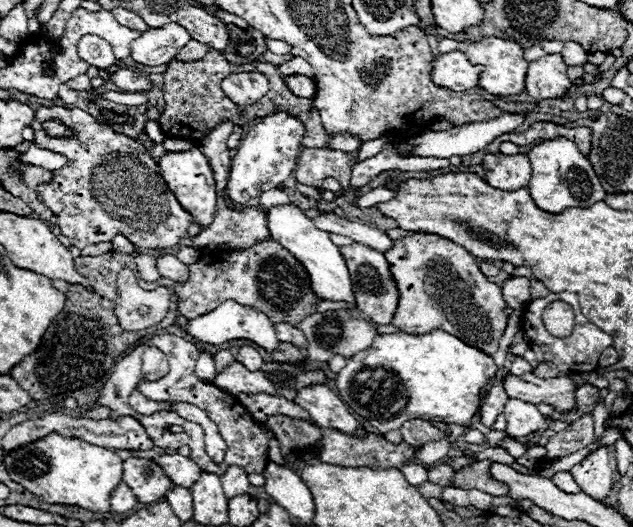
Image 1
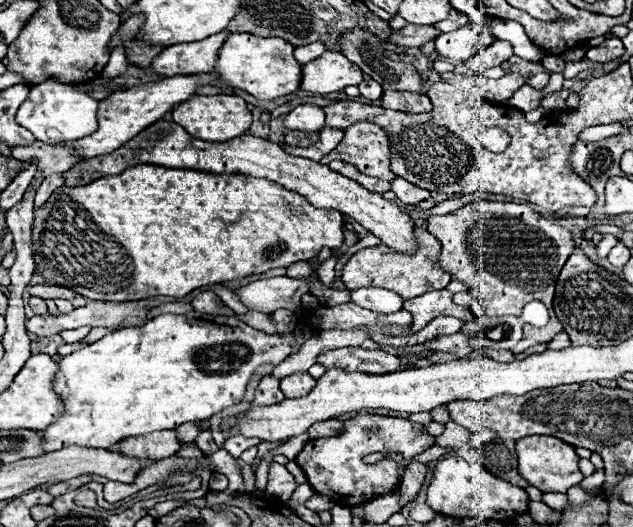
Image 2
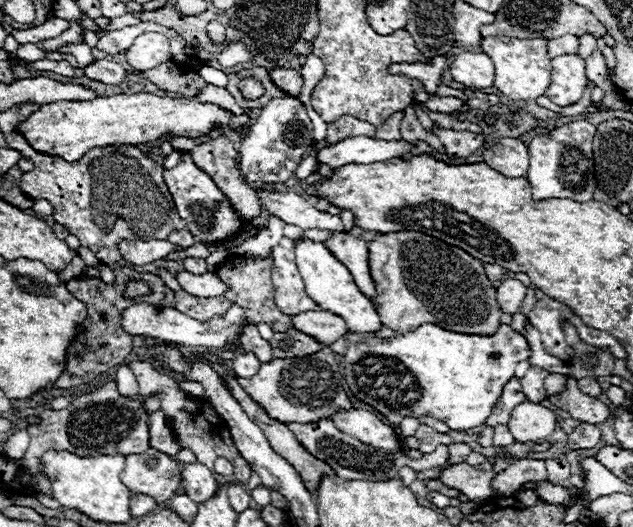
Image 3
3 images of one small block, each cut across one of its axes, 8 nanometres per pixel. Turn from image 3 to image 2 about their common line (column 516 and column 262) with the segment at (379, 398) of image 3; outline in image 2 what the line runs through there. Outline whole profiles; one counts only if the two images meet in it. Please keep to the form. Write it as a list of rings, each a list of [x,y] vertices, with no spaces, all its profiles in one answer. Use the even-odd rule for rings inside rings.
[[[188,312],[188,314],[160,314],[156,318],[152,318],[148,324],[140,326],[140,328],[122,328],[122,330],[116,330],[112,334],[106,334],[104,338],[96,340],[94,344],[88,344],[84,346],[82,350],[76,350],[68,356],[62,356],[58,360],[58,372],[54,376],[54,392],[60,396],[60,400],[64,402],[64,412],[62,416],[58,416],[46,430],[42,430],[42,446],[44,446],[44,452],[54,452],[54,450],[60,450],[60,448],[68,448],[72,444],[76,446],[86,446],[86,448],[110,448],[112,444],[120,442],[122,438],[128,438],[128,436],[140,436],[140,434],[150,434],[154,430],[174,430],[178,428],[180,424],[184,422],[198,422],[198,420],[208,420],[212,414],[220,412],[222,408],[228,408],[228,406],[234,406],[242,400],[244,392],[246,392],[246,384],[252,376],[252,372],[260,366],[260,364],[280,364],[284,358],[288,358],[292,354],[292,346],[294,346],[294,334],[286,334],[286,336],[280,336],[280,334],[274,334],[274,336],[268,336],[260,330],[254,330],[250,328],[248,324],[236,320],[236,318],[226,318],[226,316],[210,316],[210,314],[204,314],[204,312]]]

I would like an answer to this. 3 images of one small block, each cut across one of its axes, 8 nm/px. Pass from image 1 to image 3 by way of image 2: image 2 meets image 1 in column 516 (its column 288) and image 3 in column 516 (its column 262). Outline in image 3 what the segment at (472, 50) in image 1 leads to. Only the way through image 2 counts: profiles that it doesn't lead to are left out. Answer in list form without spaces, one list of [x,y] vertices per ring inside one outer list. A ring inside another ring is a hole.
[[[488,36],[482,38],[480,48],[494,62],[494,88],[498,88],[504,96],[512,100],[536,100],[548,88],[552,66],[548,64],[550,58],[544,38],[520,40],[510,36]]]

